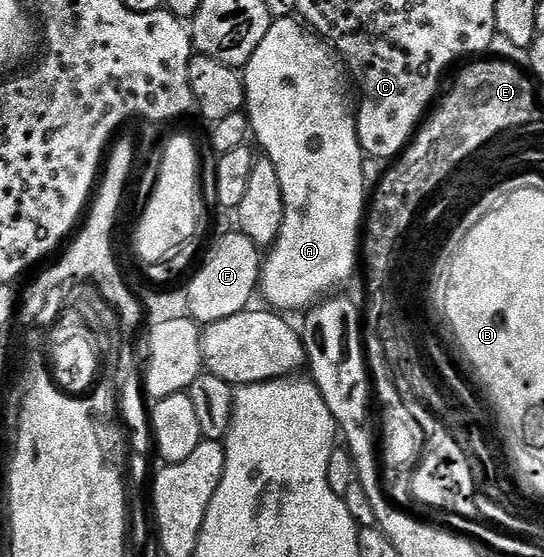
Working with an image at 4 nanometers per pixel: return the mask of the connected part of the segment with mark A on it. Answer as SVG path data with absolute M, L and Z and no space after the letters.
M296 19L273 20L270 31L266 31L266 39L262 39L262 43L258 43L258 51L254 51L254 55L249 59L247 65L243 66L242 76L250 133L254 141L256 137L257 143L264 148L261 149L263 156L271 159L278 171L278 179L282 183L282 203L284 204L282 227L278 231L276 242L267 250L260 267L258 293L261 298L264 296L269 301L267 304L273 310L283 311L285 314L296 313L299 309L307 311L321 299L335 294L339 290L336 289L339 285L346 284L355 273L356 276L358 273L358 250L362 245L362 222L366 217L366 193L364 197L364 161L366 162L366 154L360 148L360 140L356 134L356 114L353 102L348 102L350 81L346 76L346 69L341 58L315 32L309 31Z

